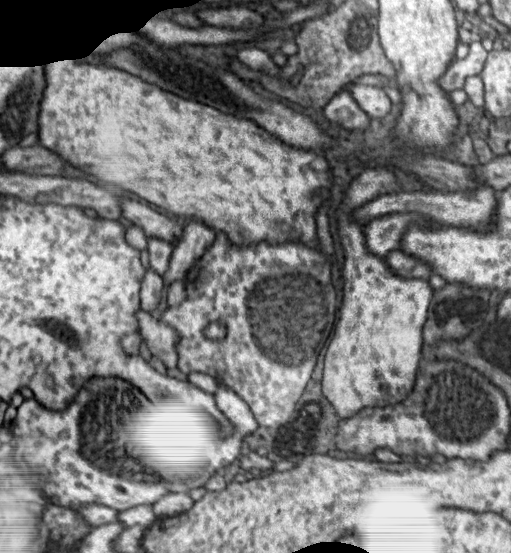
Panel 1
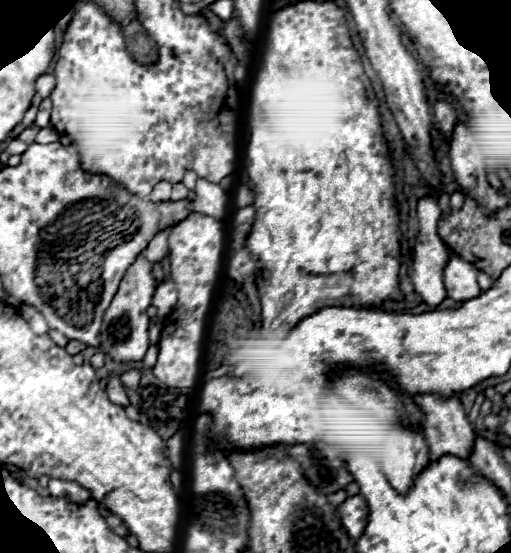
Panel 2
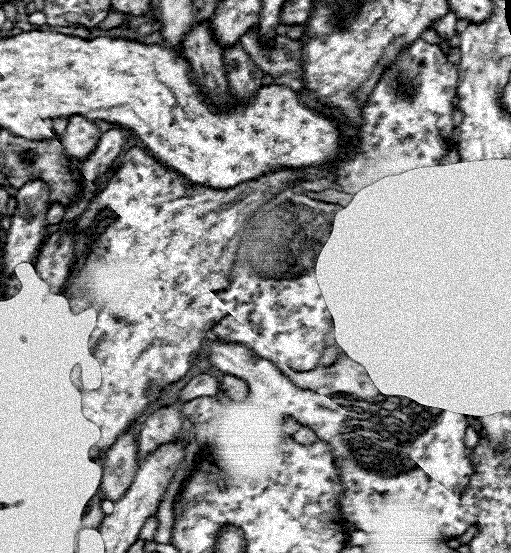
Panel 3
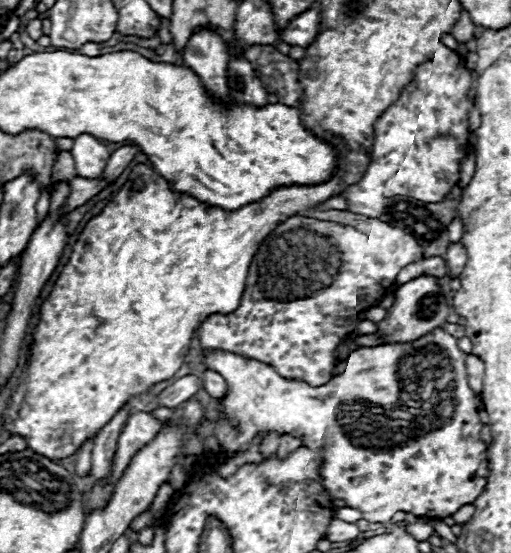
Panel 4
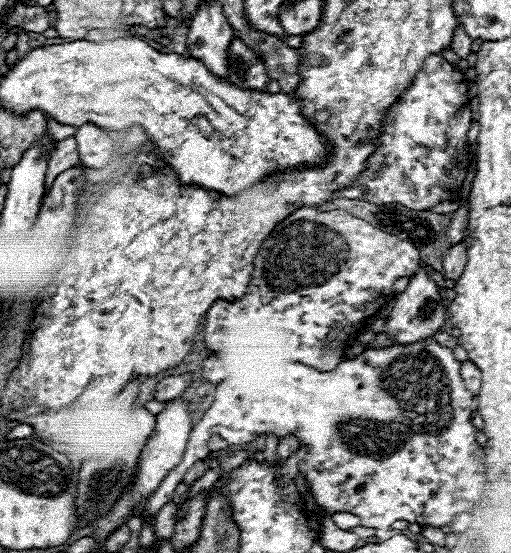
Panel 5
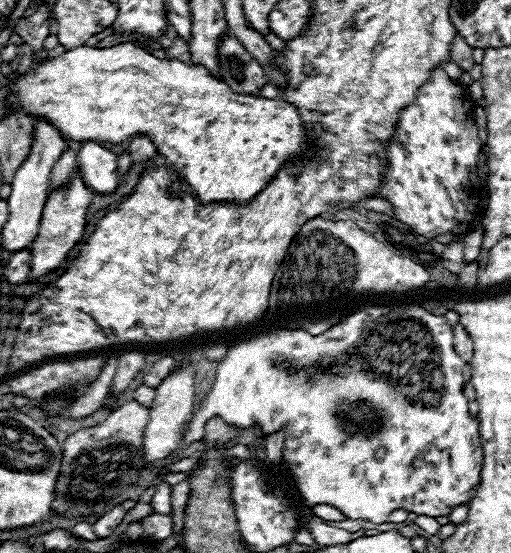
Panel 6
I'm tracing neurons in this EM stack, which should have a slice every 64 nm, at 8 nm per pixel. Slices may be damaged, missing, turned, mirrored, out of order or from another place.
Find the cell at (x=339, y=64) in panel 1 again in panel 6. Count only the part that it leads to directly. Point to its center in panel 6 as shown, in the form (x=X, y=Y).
(x=12, y=140)

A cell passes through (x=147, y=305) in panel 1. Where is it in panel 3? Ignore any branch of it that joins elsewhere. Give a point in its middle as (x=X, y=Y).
(x=237, y=390)

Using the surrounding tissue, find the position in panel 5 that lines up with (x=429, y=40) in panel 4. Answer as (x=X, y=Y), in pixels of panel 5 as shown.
(x=433, y=30)

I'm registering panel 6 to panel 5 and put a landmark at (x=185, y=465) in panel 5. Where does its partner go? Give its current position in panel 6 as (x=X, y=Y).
(x=182, y=449)

